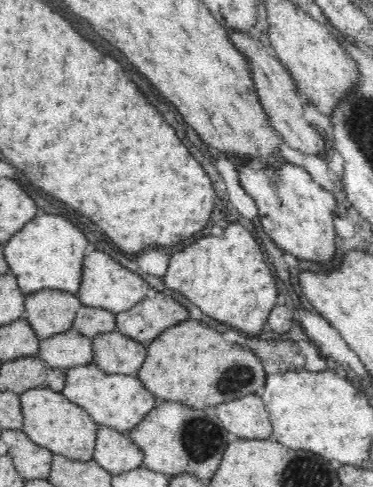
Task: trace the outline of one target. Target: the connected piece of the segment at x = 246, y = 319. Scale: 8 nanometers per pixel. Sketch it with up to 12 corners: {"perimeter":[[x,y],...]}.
{"perimeter":[[243,225],[171,255],[162,281],[257,336],[277,281]]}

